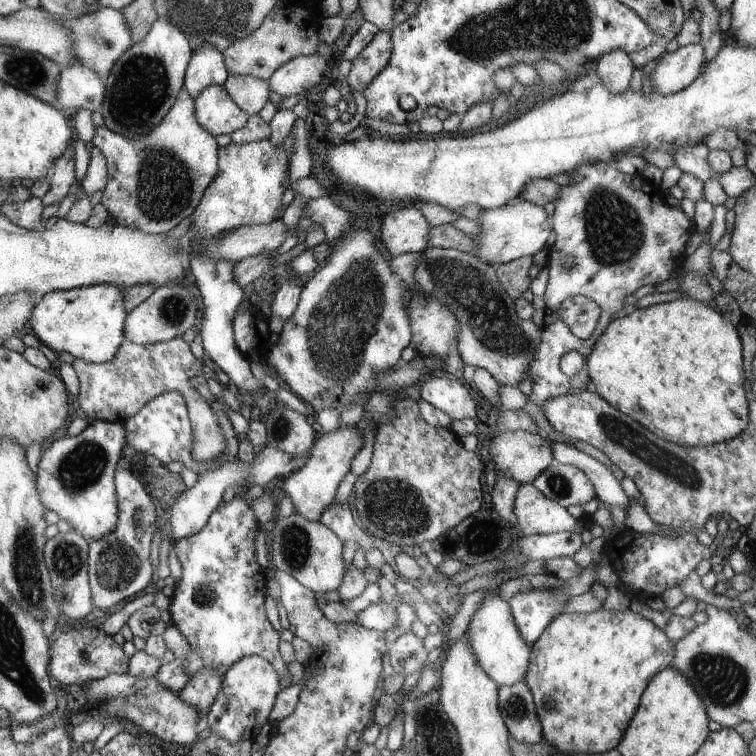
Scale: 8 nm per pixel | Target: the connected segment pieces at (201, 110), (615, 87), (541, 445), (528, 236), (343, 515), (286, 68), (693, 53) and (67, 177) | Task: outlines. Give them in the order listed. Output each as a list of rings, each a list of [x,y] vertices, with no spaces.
[[[214,84],[195,98],[195,116],[204,129],[218,137],[243,128],[250,114],[240,108],[222,85]]]
[[[613,49],[601,55],[596,62],[596,72],[612,93],[621,93],[629,88],[636,69],[629,54],[624,49]]]
[[[525,431],[504,432],[489,445],[498,475],[512,478],[520,485],[532,483],[555,458],[545,435]]]
[[[520,198],[504,207],[485,211],[478,220],[482,225],[481,232],[478,236],[470,236],[475,238],[479,248],[472,254],[494,267],[524,256],[534,257],[546,246],[546,240],[552,234],[553,225],[548,222],[543,206]]]
[[[348,502],[334,503],[323,513],[319,521],[326,528],[330,528],[340,540],[360,543],[364,530],[356,526],[356,520],[351,512]]]
[[[317,53],[301,55],[285,63],[267,81],[270,91],[281,97],[305,96],[306,90],[316,86],[326,72],[326,58]]]
[[[701,43],[680,47],[674,53],[664,52],[658,67],[651,73],[654,86],[670,95],[694,83],[706,61]]]
[[[70,148],[56,162],[53,170],[50,172],[49,186],[50,189],[45,196],[41,197],[41,202],[44,207],[59,202],[63,197],[69,194],[70,188],[77,180],[75,178],[75,163],[73,162],[74,148]]]

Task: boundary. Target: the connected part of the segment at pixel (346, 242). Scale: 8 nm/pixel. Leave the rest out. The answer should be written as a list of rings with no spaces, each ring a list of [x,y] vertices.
[[[350,227],[338,241],[332,243],[326,264],[304,281],[304,289],[299,297],[299,304],[287,321],[284,321],[282,333],[277,336],[279,338],[278,343],[273,341],[267,352],[267,362],[269,365],[276,366],[283,385],[305,402],[314,414],[318,414],[325,409],[341,412],[349,403],[355,401],[355,398],[362,391],[367,391],[370,387],[373,387],[373,376],[377,371],[386,371],[396,367],[396,362],[400,360],[402,350],[406,348],[406,344],[410,344],[410,340],[413,340],[413,326],[411,324],[411,316],[409,315],[408,300],[406,300],[406,286],[390,270],[390,256],[386,256],[386,254],[388,254],[386,250],[378,250],[376,248],[376,236],[370,230]]]

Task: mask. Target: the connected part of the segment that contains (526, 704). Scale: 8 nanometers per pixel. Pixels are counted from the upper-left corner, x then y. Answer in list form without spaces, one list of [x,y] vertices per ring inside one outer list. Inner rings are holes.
[[[524,681],[499,689],[499,705],[507,729],[517,742],[539,744],[544,738],[533,695]]]

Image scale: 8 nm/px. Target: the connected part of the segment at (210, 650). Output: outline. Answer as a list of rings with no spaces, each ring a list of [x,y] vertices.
[[[235,496],[231,502],[220,504],[220,507],[212,512],[203,530],[176,541],[174,550],[181,563],[183,574],[180,581],[176,582],[168,611],[174,623],[173,626],[178,628],[178,631],[191,645],[191,656],[184,660],[183,664],[192,675],[201,667],[212,665],[218,667],[224,676],[230,666],[238,660],[247,655],[257,655],[266,658],[278,670],[285,688],[293,684],[293,677],[288,665],[278,652],[280,636],[266,618],[266,610],[264,610],[264,602],[266,602],[264,586],[266,584],[264,584],[264,574],[254,556],[256,530],[258,530],[258,522],[250,506],[244,502],[244,499]]]

